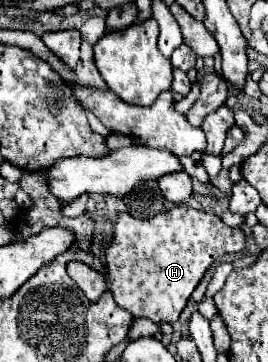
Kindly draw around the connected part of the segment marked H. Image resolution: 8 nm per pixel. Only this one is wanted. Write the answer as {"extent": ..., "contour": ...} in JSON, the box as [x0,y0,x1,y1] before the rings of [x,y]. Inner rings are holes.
{"extent":[68,205,246,325],"contour":[[[176,205],[170,211],[162,211],[150,219],[134,219],[128,213],[118,213],[116,227],[104,249],[106,275],[74,261],[68,263],[68,275],[90,301],[98,301],[104,291],[110,291],[114,301],[134,317],[146,317],[158,325],[174,325],[208,267],[224,255],[242,255],[244,251],[246,237],[240,227],[224,225],[222,219],[212,211]]]}

